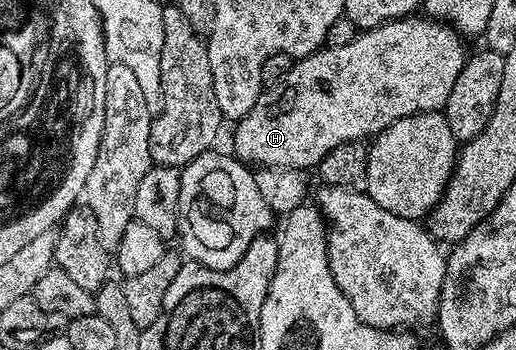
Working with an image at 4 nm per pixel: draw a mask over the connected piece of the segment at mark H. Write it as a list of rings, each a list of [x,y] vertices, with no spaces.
[[[432,17],[417,18],[392,19],[390,23],[384,23],[378,27],[371,27],[354,34],[351,45],[335,45],[334,47],[326,45],[313,55],[307,55],[303,59],[296,60],[288,75],[281,82],[266,86],[255,101],[255,105],[251,105],[249,112],[241,119],[236,120],[234,127],[237,128],[233,131],[232,154],[246,165],[258,163],[258,168],[261,169],[284,169],[286,171],[313,169],[323,161],[323,157],[327,157],[327,153],[331,149],[335,149],[335,145],[343,145],[352,139],[364,140],[365,135],[376,137],[384,127],[389,127],[403,117],[411,117],[418,111],[441,111],[451,93],[451,85],[455,85],[455,77],[459,77],[459,73],[465,64],[467,58],[466,40],[444,21],[438,21]]]

